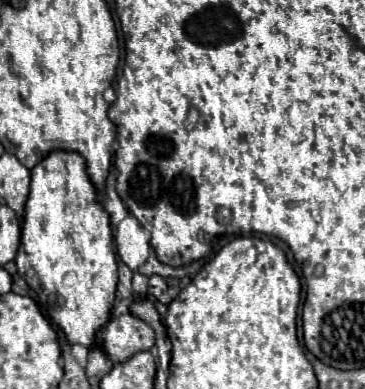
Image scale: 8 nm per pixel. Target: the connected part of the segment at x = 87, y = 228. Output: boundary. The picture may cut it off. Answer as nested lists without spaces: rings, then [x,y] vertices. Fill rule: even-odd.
[[[51,150],[33,170],[31,186],[25,202],[25,222],[21,230],[21,246],[17,252],[19,276],[39,292],[39,306],[65,332],[71,344],[91,346],[95,332],[109,320],[109,310],[117,286],[117,258],[113,250],[113,230],[109,212],[99,202],[99,192],[87,174],[85,158],[75,150]]]

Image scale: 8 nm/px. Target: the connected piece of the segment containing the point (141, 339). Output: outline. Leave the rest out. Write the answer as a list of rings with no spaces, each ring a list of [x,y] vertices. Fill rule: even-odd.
[[[129,312],[111,318],[103,326],[99,338],[103,352],[113,364],[125,362],[141,350],[151,350],[155,344],[153,328]]]

